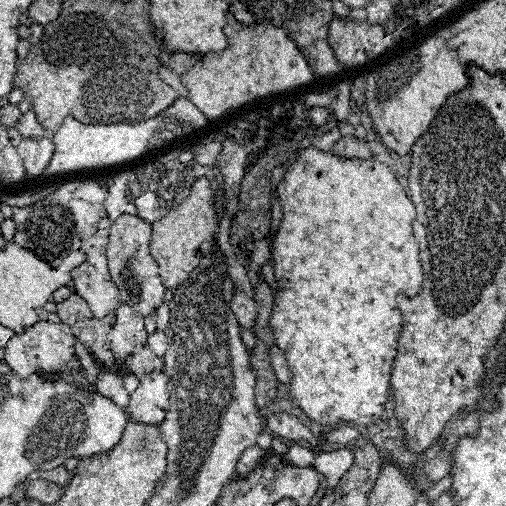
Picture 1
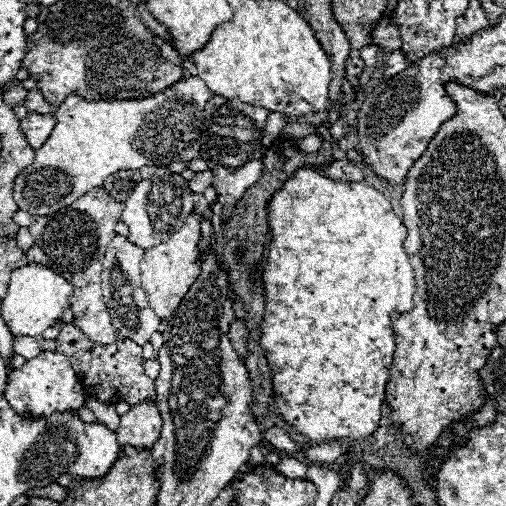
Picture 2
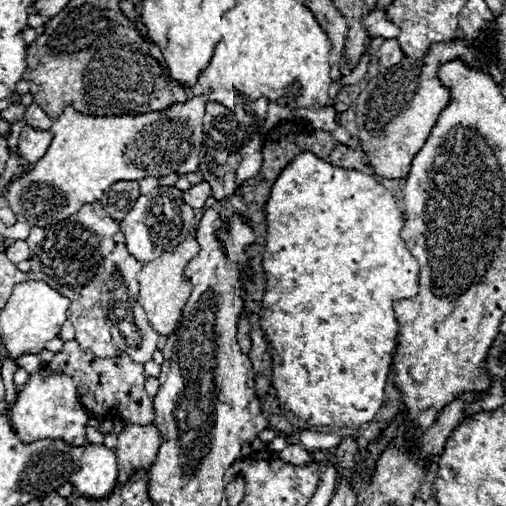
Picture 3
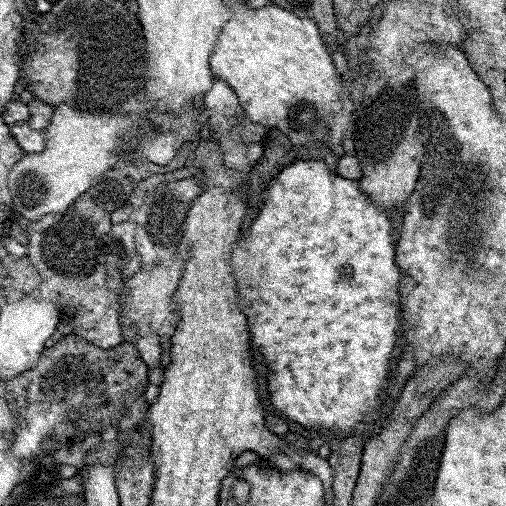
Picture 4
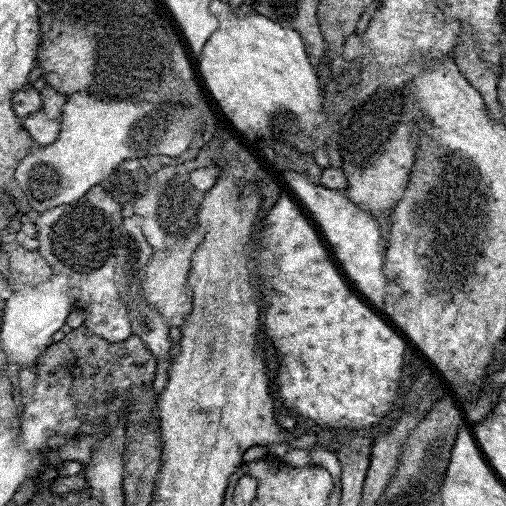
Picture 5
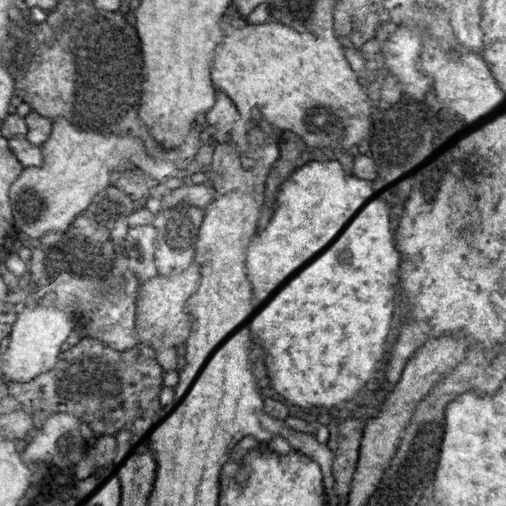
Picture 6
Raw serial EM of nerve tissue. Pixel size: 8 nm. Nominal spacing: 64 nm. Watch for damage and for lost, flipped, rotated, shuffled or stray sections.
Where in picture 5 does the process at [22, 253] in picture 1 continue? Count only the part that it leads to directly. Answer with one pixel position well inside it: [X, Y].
[32, 317]

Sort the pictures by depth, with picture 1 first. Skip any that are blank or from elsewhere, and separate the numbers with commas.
1, 2, 3, 5, 4, 6

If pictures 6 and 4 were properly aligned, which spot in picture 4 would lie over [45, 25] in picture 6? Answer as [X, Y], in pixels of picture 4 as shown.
[49, 15]

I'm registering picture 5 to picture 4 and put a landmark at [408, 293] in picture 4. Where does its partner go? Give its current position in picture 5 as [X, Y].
[394, 303]

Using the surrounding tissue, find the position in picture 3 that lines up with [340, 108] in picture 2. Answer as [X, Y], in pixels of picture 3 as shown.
[341, 96]

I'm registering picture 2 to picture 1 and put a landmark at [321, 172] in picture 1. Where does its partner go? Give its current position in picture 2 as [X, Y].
[315, 194]

